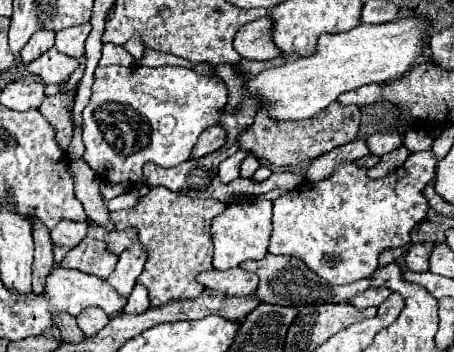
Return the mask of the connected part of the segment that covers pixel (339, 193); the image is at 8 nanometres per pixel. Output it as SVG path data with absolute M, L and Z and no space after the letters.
M432 151L412 153L402 167L384 179L366 179L366 169L354 163L342 165L332 177L318 183L304 183L274 201L274 231L268 253L298 257L310 271L330 285L346 285L368 277L378 267L378 255L384 249L394 249L410 243L410 229L428 213L428 201L422 195L426 183L436 175L436 157Z

